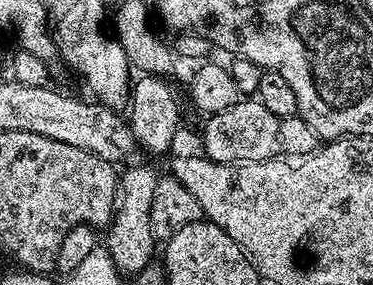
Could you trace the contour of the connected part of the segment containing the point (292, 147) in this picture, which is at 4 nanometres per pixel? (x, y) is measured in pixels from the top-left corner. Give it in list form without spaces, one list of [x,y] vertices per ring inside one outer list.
[[[241,99],[234,107],[218,111],[207,118],[204,125],[203,156],[211,161],[234,165],[241,161],[261,161],[278,155],[306,155],[318,148],[318,138],[299,115],[283,117],[266,111],[258,99]]]

